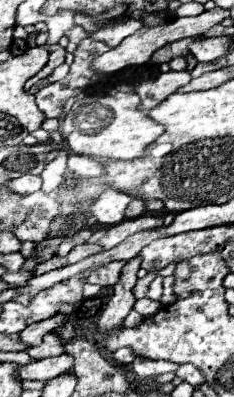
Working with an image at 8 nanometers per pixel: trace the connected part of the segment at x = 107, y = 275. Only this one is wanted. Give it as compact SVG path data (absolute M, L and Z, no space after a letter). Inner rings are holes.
M111 261L109 265L103 265L103 269L97 269L87 277L87 283L97 283L103 287L111 287L119 281L121 269L125 267L125 261Z

